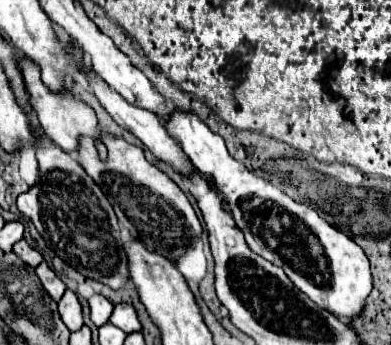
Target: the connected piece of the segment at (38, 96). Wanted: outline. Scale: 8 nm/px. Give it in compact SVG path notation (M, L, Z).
M22 54L20 56L20 68L22 68L22 74L24 74L24 80L26 80L26 90L30 92L30 104L38 116L38 122L42 124L42 130L46 132L48 138L52 138L62 150L66 150L68 154L76 154L78 152L78 140L82 136L90 136L96 144L96 150L98 150L98 156L100 160L106 158L106 146L102 144L100 140L100 130L98 130L98 120L96 120L96 114L92 112L90 106L82 104L80 100L76 100L74 96L70 94L64 94L64 96L58 96L58 94L52 94L40 80L40 72L38 72L38 66L32 64L30 60L26 60Z

